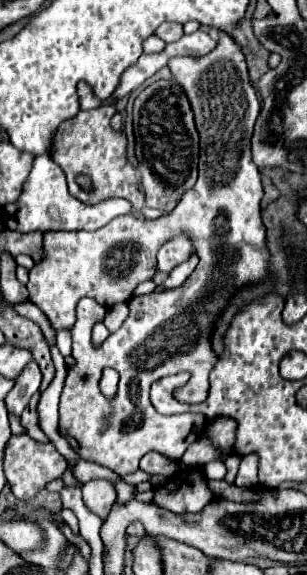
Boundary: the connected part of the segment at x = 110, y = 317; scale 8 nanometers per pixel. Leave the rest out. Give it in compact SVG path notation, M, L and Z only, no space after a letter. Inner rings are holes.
M127 303L116 304L107 309L103 323L109 332L113 333L121 327L128 314L129 308Z

